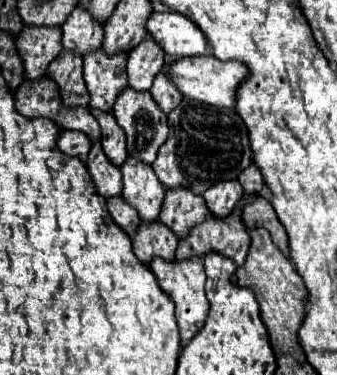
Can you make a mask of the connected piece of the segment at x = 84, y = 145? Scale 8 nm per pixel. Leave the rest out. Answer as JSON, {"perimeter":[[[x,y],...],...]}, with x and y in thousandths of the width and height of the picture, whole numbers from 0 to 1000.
{"perimeter":[[[181,349],[181,360],[169,365],[169,392],[193,413],[228,419],[240,429],[252,429],[270,403],[264,371],[252,371],[252,360],[228,360],[228,349]]]}

